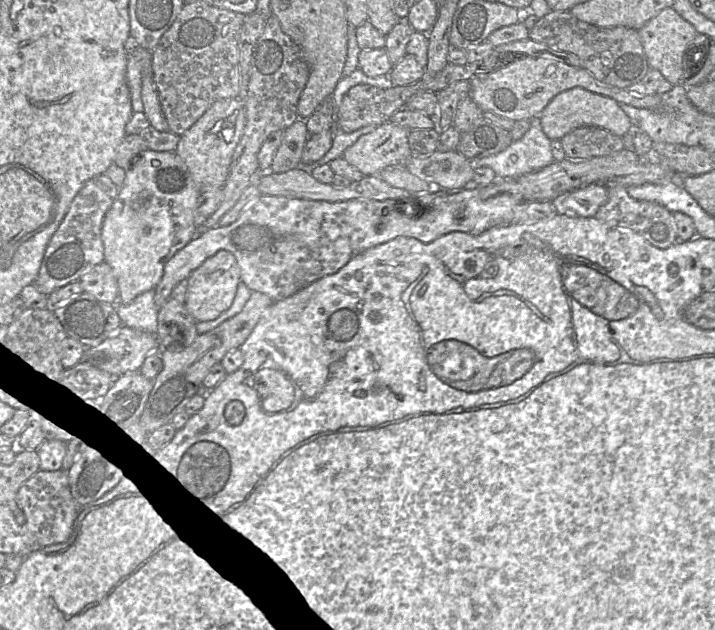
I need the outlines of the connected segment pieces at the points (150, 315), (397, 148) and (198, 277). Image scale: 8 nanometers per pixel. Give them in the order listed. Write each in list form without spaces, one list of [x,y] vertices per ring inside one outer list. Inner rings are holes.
[[[154,289],[138,295],[131,303],[115,302],[114,308],[121,323],[132,329],[148,332],[157,336],[158,311],[154,302]]]
[[[387,121],[377,126],[372,132],[362,135],[359,139],[348,147],[343,158],[352,166],[357,168],[364,176],[378,174],[386,167],[394,165],[405,165],[412,156],[408,144],[410,130],[392,121]]]
[[[220,250],[187,278],[185,307],[196,322],[214,320],[231,306],[240,281],[240,269],[234,255],[227,250]]]

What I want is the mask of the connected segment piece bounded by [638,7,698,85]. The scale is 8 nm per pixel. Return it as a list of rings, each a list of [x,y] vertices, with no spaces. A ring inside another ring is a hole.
[[[673,7],[663,9],[638,30],[648,64],[658,70],[672,85],[681,84],[685,53],[698,34],[694,26],[682,18]]]

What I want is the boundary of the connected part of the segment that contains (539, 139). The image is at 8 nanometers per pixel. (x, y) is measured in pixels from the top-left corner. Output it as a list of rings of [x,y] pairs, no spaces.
[[[540,118],[530,119],[530,127],[522,138],[512,141],[503,151],[471,160],[473,168],[490,167],[496,179],[516,178],[549,166],[555,160],[551,141],[543,132]]]

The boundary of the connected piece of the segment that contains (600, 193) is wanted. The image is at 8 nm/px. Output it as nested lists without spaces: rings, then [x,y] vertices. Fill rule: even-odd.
[[[592,183],[572,191],[567,192],[562,197],[557,198],[553,203],[558,206],[558,212],[566,212],[578,217],[595,217],[600,207],[608,199],[608,188],[604,183]]]

